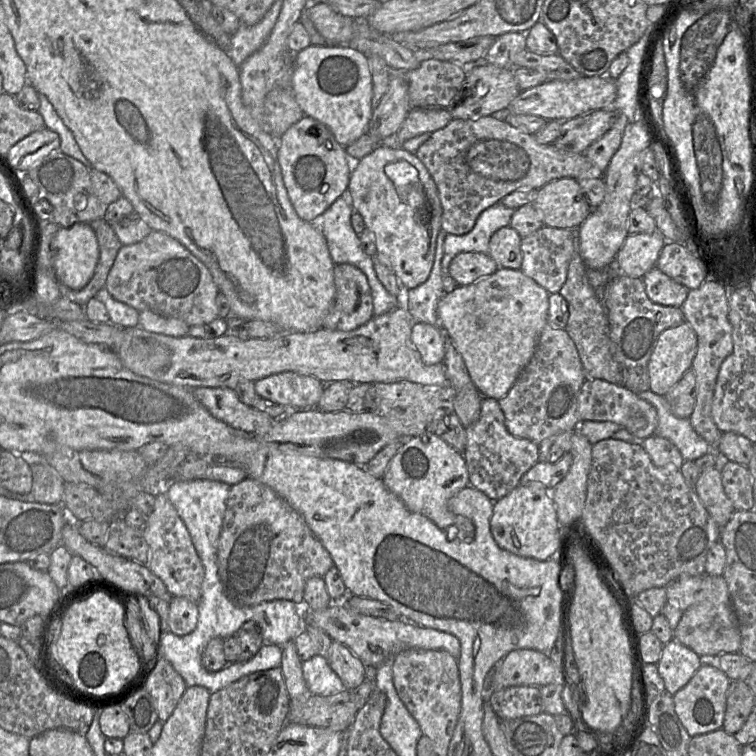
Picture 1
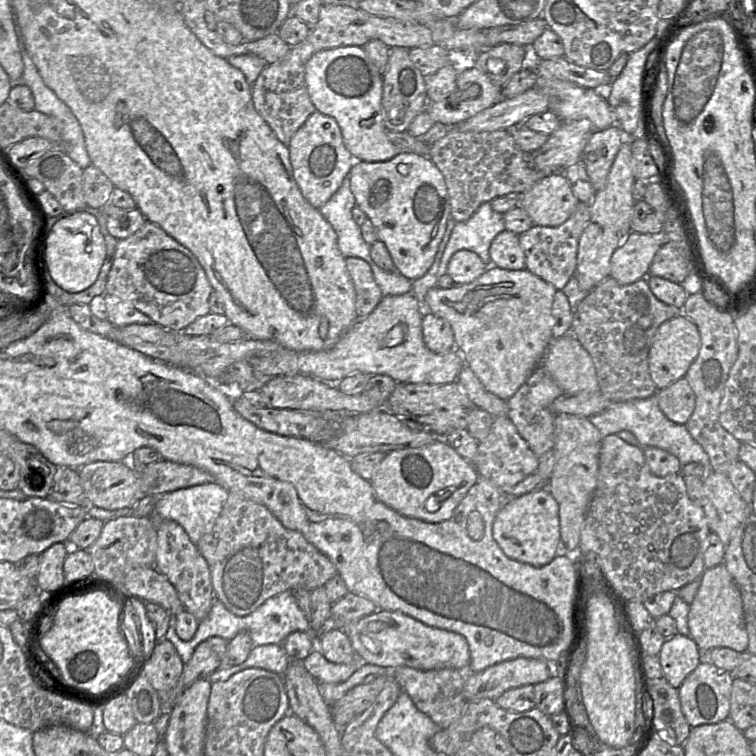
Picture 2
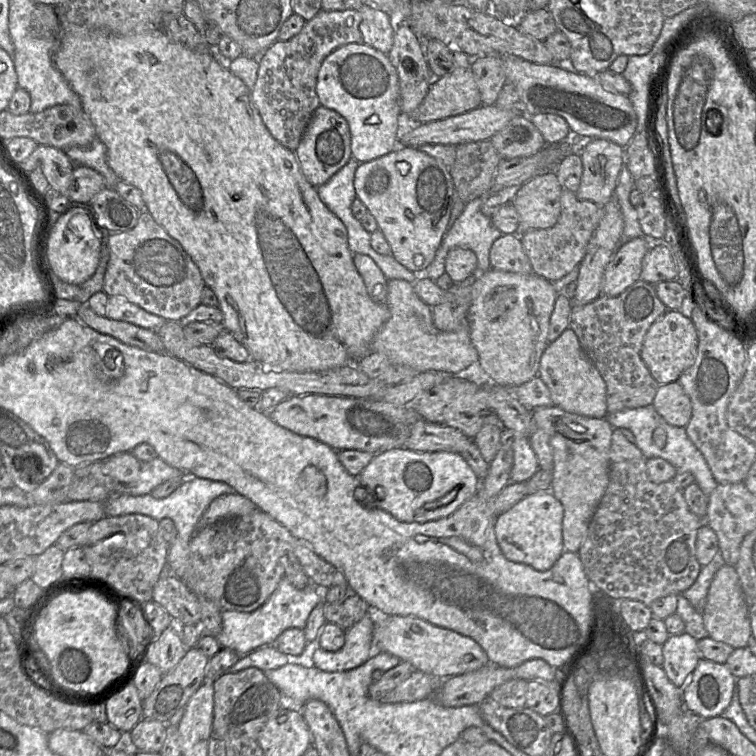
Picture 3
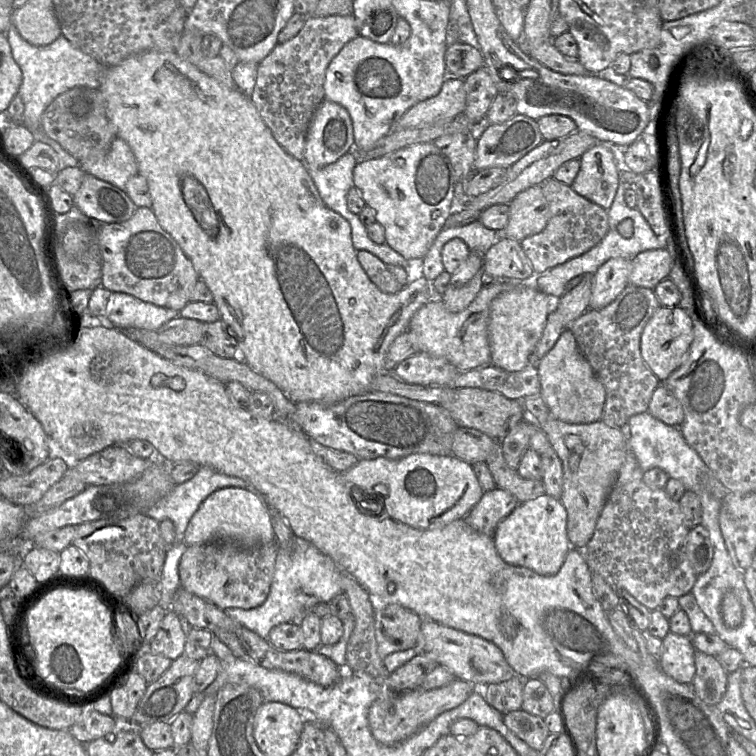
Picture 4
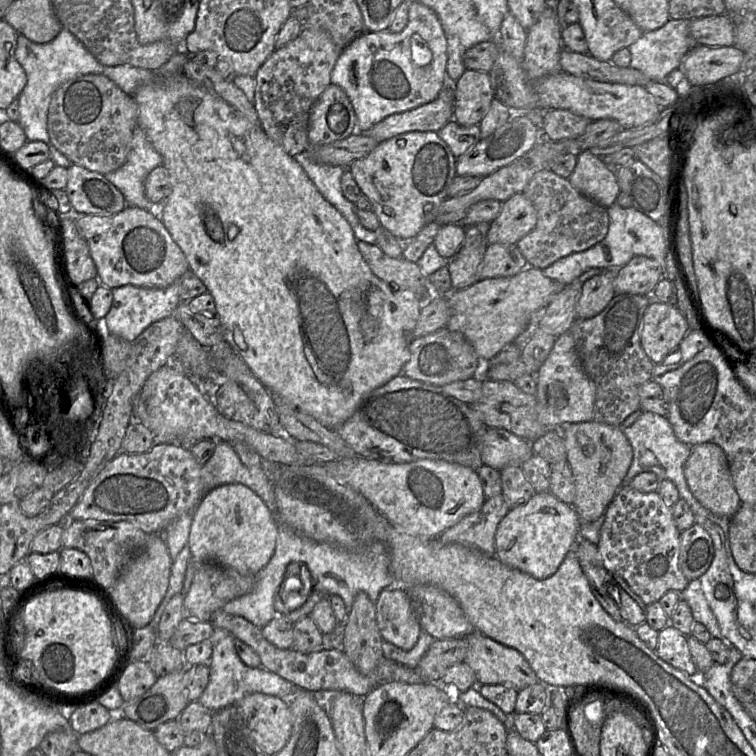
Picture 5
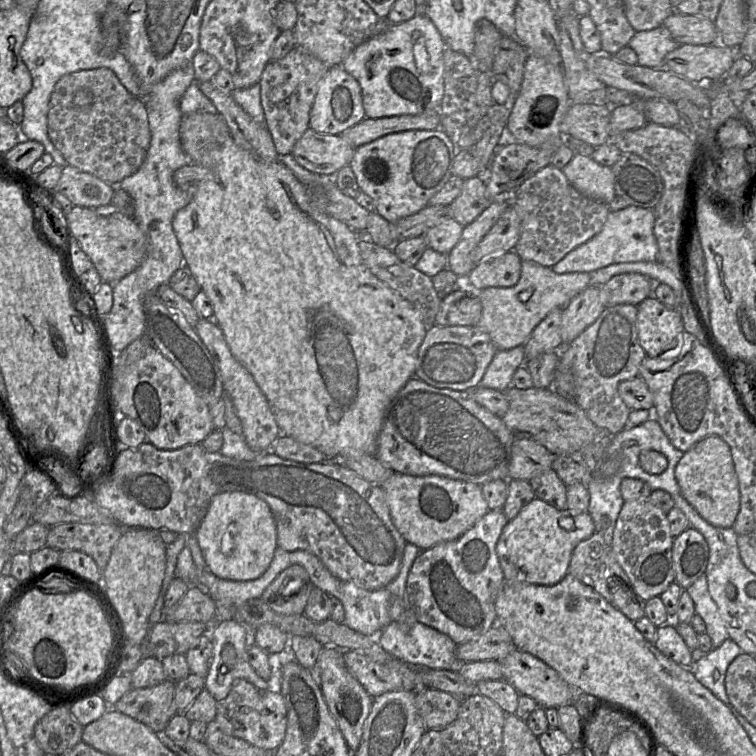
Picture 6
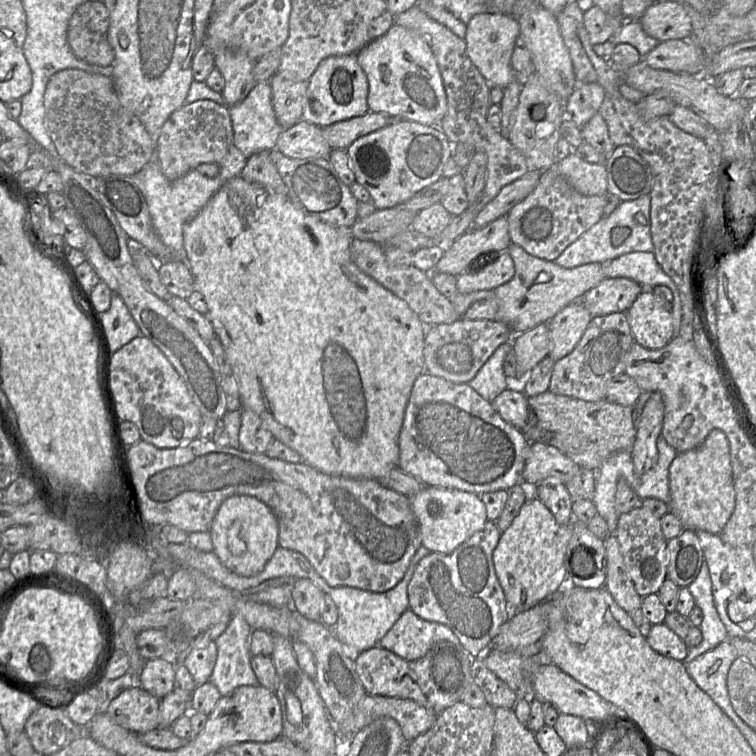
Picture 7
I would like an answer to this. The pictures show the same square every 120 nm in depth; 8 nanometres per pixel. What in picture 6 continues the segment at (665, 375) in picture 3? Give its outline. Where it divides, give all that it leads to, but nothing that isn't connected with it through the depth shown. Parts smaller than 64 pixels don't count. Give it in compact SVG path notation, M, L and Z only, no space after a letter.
M647 297L638 306L638 341L648 357L658 357L684 331L682 316L655 297Z

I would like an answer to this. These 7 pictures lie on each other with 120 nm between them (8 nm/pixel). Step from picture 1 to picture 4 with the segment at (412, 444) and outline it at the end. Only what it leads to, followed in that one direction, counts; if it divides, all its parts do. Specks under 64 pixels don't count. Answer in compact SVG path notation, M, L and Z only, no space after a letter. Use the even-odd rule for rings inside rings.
M411 454L399 459L378 457L374 459L359 459L359 461L345 472L339 472L345 482L351 487L353 493L367 495L377 502L382 500L382 510L393 520L406 524L416 529L434 529L463 519L467 513L482 498L484 490L481 487L472 464L467 463L453 455L439 456L432 454ZM382 484L387 488L387 496L384 498L375 486Z

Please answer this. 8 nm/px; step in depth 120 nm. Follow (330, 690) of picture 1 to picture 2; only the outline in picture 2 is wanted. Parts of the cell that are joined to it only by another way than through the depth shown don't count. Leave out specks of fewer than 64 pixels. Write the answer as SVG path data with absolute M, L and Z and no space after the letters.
M318 647L302 661L305 669L318 683L338 684L345 682L359 668L361 661L356 659L347 664L336 664L328 661Z

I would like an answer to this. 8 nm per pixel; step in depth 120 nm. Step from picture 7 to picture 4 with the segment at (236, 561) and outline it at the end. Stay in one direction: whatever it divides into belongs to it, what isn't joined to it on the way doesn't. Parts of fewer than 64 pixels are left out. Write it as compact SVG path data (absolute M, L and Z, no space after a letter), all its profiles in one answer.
M240 487L221 488L210 494L191 517L184 534L184 543L193 546L213 541L231 542L245 547L274 542L271 515L264 498Z

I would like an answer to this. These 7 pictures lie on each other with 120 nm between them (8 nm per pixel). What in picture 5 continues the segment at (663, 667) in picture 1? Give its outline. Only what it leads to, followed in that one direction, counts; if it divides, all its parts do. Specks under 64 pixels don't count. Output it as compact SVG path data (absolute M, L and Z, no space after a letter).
M670 623L658 632L655 652L659 658L674 668L690 677L697 677L697 668L688 647L687 636Z

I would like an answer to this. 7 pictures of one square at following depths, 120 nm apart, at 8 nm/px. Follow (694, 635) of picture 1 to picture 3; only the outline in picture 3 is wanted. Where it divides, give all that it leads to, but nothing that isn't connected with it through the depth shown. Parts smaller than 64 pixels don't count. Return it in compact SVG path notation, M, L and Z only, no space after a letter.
M725 564L714 575L708 589L702 617L708 636L713 640L724 642L734 649L748 646L752 635L748 607L739 577L733 566Z

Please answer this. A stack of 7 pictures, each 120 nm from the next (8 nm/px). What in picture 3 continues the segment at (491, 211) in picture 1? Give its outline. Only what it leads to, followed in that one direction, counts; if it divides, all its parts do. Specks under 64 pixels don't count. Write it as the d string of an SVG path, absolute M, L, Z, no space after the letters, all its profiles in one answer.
M479 197L465 203L462 214L446 232L433 261L425 270L425 276L437 280L444 274L447 253L455 247L467 248L475 253L478 273L491 269L491 246L503 234L493 225L491 217L481 212L485 199Z

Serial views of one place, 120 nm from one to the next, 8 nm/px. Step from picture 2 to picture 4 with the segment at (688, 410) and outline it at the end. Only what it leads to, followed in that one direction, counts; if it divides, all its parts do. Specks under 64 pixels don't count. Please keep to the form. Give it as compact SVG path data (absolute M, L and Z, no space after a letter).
M660 383L653 392L648 412L663 423L679 427L684 420L684 411L674 393Z

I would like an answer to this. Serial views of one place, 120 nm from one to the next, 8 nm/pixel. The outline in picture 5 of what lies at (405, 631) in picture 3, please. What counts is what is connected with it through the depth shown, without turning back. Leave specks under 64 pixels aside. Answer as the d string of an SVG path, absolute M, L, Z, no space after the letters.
M479 632L465 635L468 649L463 660L474 671L478 685L506 685L513 687L518 692L527 686L539 682L533 669L524 656L517 650L501 644Z

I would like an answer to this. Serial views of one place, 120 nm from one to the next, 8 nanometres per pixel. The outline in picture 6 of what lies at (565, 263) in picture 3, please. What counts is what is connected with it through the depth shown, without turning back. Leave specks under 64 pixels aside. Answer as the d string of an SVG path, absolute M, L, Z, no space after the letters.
M549 164L524 180L510 195L521 220L521 235L514 251L522 260L552 267L575 247L588 241L604 225L608 203L598 202L579 193L563 171Z

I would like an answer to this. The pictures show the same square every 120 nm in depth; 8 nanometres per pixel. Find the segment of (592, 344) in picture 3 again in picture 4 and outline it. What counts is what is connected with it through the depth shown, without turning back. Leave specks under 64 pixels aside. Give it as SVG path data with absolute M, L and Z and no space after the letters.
M627 285L606 307L588 309L568 327L606 392L602 421L620 428L635 414L648 411L656 387L661 383L645 364L640 338L646 323L660 306L654 289Z

